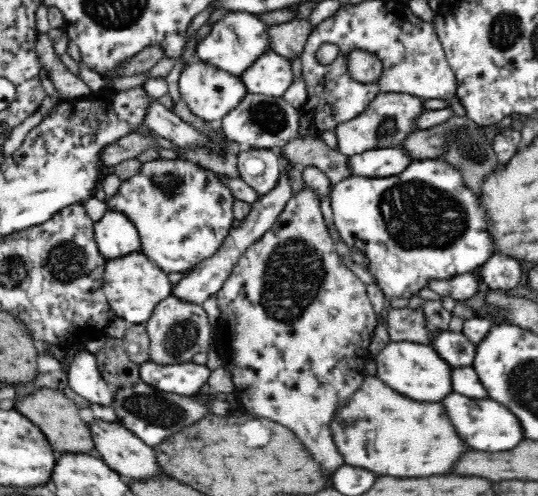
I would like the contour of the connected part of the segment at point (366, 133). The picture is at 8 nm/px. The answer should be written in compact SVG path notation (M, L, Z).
M381 92L371 100L366 111L357 118L335 127L337 149L345 155L359 155L377 148L401 148L405 139L417 131L415 119L424 111L424 99L415 95Z

